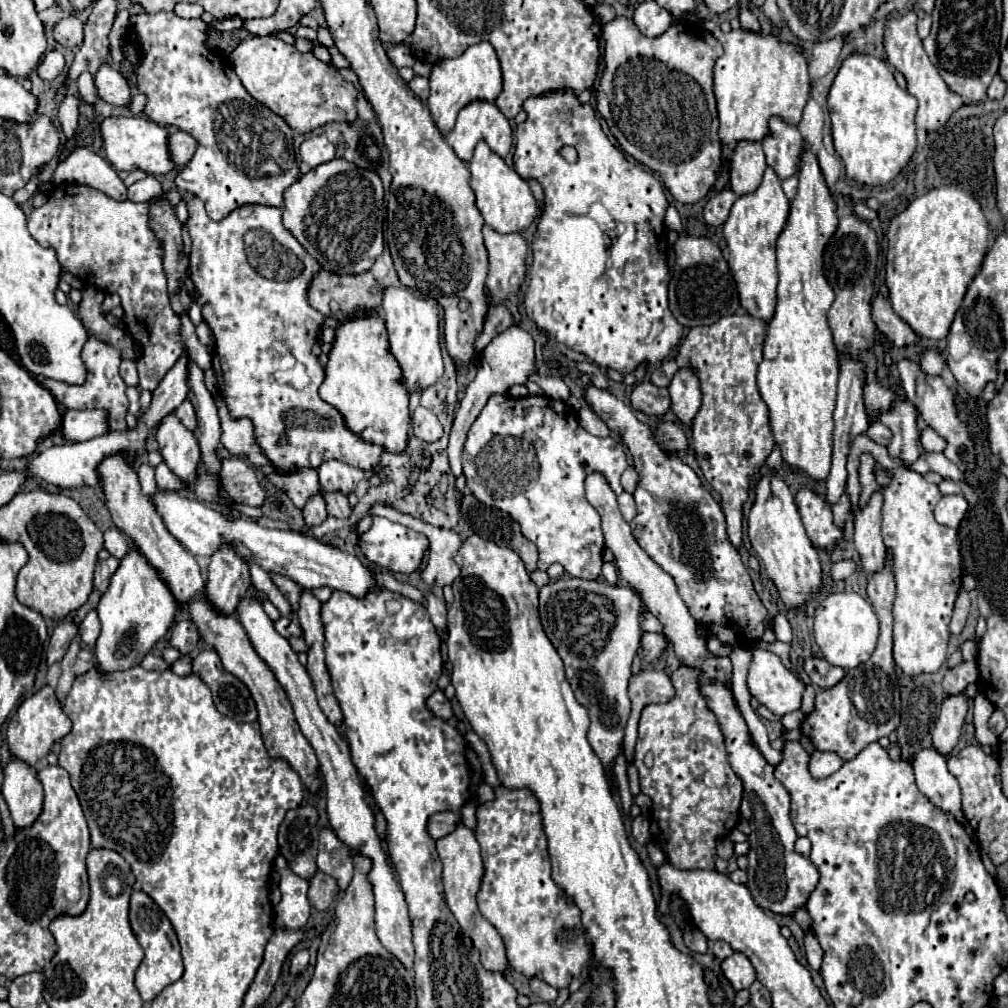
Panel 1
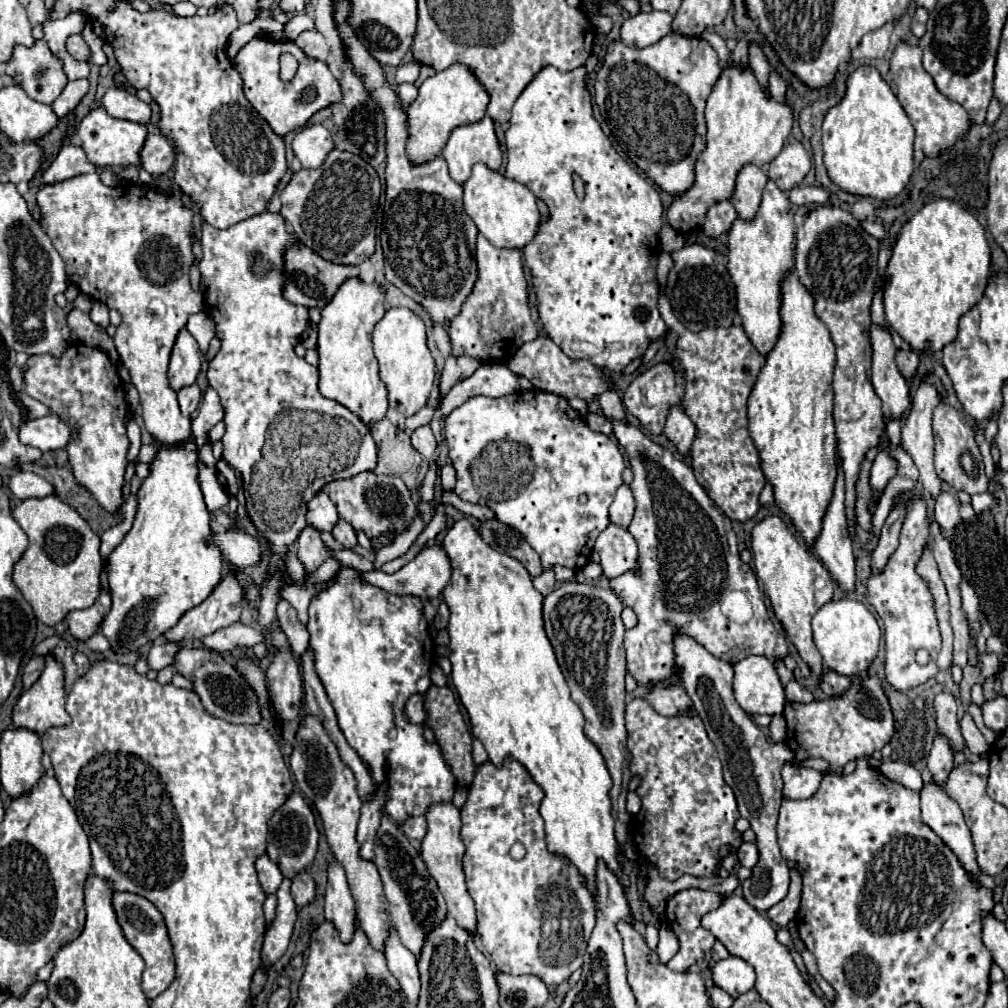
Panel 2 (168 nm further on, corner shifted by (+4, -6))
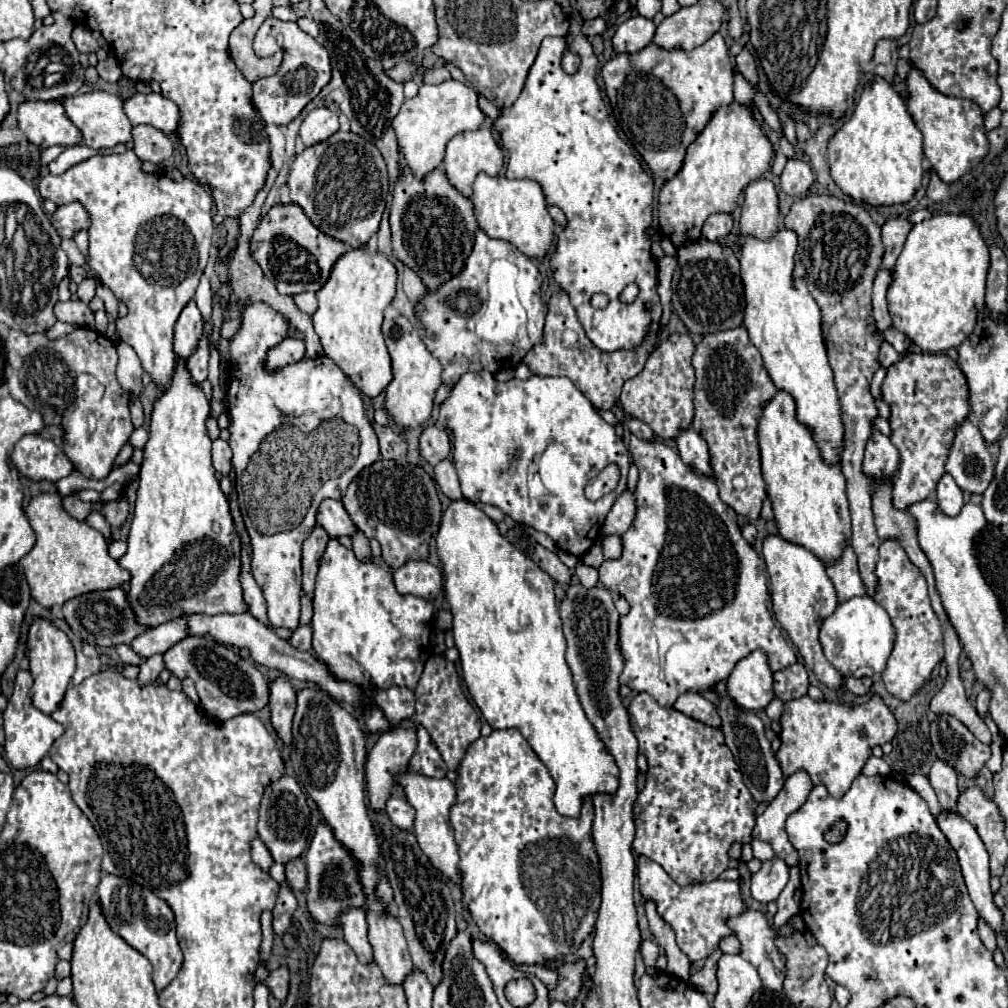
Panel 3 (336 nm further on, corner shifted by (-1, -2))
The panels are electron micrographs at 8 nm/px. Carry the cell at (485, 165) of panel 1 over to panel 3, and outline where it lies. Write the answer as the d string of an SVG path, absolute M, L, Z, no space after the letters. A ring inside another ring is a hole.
M481 172L473 186L475 216L479 228L497 240L517 246L529 258L541 258L549 252L553 242L553 220L547 212L547 202L541 186L535 180L509 180L505 176L489 176Z

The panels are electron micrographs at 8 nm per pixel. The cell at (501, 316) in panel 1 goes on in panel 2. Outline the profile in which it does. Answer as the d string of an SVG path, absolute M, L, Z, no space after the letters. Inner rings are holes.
M468 356L446 358L442 374L440 374L440 398L444 398L448 394L448 390L452 386L456 386L458 382L470 378L478 366L480 366L480 362L476 358L468 358Z

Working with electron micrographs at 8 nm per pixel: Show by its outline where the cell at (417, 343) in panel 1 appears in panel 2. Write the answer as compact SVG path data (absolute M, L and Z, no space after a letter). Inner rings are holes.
M390 308L384 318L374 328L374 354L380 362L380 376L388 388L390 408L402 412L404 416L416 414L426 406L428 396L434 386L434 360L426 346L426 326L424 322L406 308Z

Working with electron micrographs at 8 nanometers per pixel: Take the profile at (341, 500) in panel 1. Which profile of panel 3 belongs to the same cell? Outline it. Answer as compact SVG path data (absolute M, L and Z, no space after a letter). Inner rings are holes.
M355 532L351 536L351 542L353 542L353 552L359 560L371 560L371 548L369 548L369 540L365 538L363 532Z

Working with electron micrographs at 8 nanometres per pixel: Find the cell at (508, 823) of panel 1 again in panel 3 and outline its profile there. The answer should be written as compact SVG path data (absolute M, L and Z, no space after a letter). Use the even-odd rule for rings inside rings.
M509 728L509 730L493 730L487 738L479 738L475 740L459 770L457 770L457 804L451 808L451 824L455 830L455 840L459 846L459 868L463 872L463 884L461 884L461 892L465 896L465 900L469 900L469 914L473 918L473 922L479 926L479 930L487 936L489 942L497 944L501 952L505 952L515 964L553 964L557 960L563 960L569 954L575 954L581 944L591 936L593 928L595 928L595 920L597 920L597 908L601 902L601 894L599 894L599 860L593 848L593 840L591 840L591 824L593 824L593 806L591 806L591 798L587 798L587 802L583 804L581 810L581 818L565 818L561 814L557 814L555 806L553 806L553 792L555 792L555 782L549 776L547 768L541 764L541 760L537 758L537 754L531 750L531 746L527 744L527 740L519 734L519 730Z

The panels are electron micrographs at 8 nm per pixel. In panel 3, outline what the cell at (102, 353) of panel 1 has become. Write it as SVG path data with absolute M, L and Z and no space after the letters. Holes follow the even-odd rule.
M77 328L55 342L49 342L45 334L27 336L11 330L5 340L5 352L7 364L11 366L7 380L11 396L29 410L41 412L47 426L61 424L65 428L63 450L85 478L107 478L117 454L135 430L129 416L131 396L119 386L115 376L117 352L113 342L105 334L89 328ZM89 416L97 418L93 432L89 430Z

